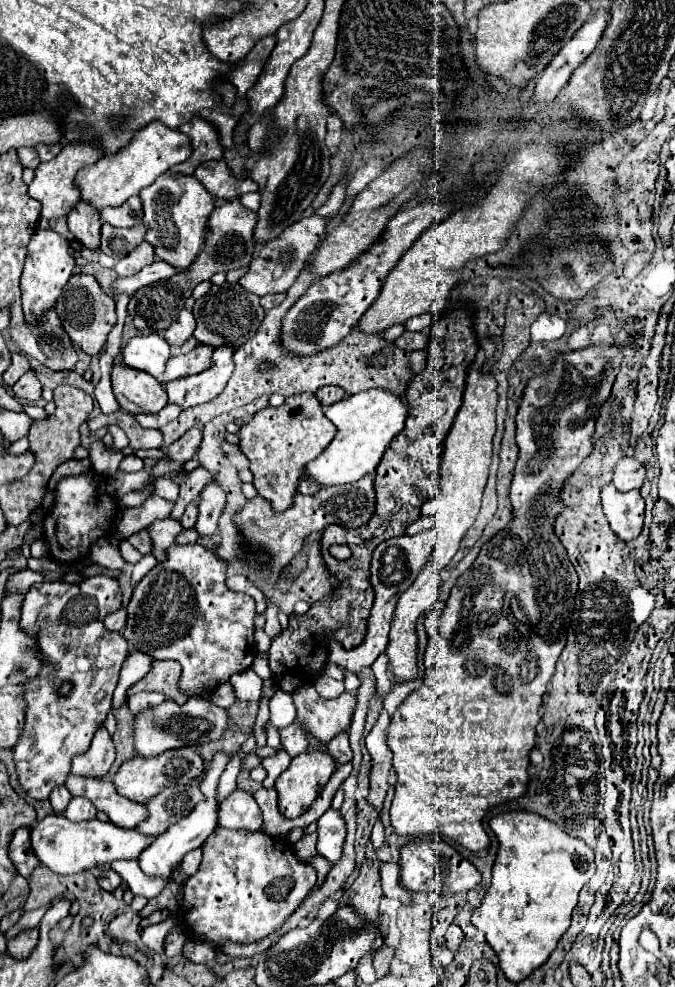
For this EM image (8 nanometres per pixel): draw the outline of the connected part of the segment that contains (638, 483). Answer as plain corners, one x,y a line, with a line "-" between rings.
623,458
617,462
613,472
613,484
619,492
629,492
641,488
645,480
645,466
635,458

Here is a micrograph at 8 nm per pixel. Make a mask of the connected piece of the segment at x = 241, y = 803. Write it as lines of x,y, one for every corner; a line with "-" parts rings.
237,788
219,808
219,826
237,832
257,832
261,828
261,810
255,798

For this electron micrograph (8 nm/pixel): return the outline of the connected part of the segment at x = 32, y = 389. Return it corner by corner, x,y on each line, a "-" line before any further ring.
25,372
15,384
13,384
13,392
17,398
29,400
29,402
37,402
41,400
41,382
35,378
35,372

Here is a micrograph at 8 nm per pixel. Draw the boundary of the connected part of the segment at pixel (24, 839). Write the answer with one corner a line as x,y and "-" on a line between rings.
21,828
21,830
15,832
15,838
13,838
11,848
9,848
9,856
11,856
17,872
21,876
25,876
25,878
29,878
31,872
39,866
39,860
37,860
37,856
31,850
29,830
27,828

